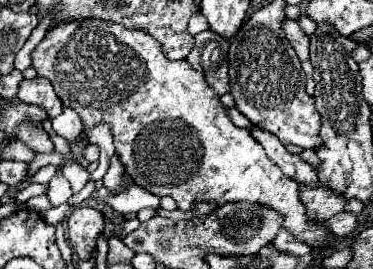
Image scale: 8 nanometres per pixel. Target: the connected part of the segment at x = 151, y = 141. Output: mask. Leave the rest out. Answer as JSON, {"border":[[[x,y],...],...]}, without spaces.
{"border":[[[97,19],[69,21],[51,29],[45,39],[33,49],[31,57],[37,75],[47,77],[53,83],[55,93],[61,95],[63,105],[71,105],[79,113],[83,121],[83,131],[77,141],[69,141],[69,157],[65,157],[63,153],[37,155],[29,163],[29,175],[33,175],[43,165],[59,167],[79,163],[83,159],[83,149],[89,145],[85,137],[89,129],[99,123],[107,123],[113,133],[117,155],[127,175],[133,177],[133,183],[159,197],[173,197],[181,211],[193,211],[199,201],[215,203],[217,207],[239,201],[255,201],[277,211],[283,217],[281,227],[287,229],[297,241],[303,241],[313,247],[313,251],[337,247],[337,237],[327,229],[327,225],[323,221],[309,219],[305,205],[299,197],[299,183],[285,177],[281,169],[277,169],[277,165],[269,161],[269,157],[261,149],[261,143],[257,143],[257,139],[253,139],[247,129],[233,125],[219,97],[205,83],[203,73],[197,73],[187,61],[169,61],[161,53],[161,45],[145,31],[127,29]]]}

